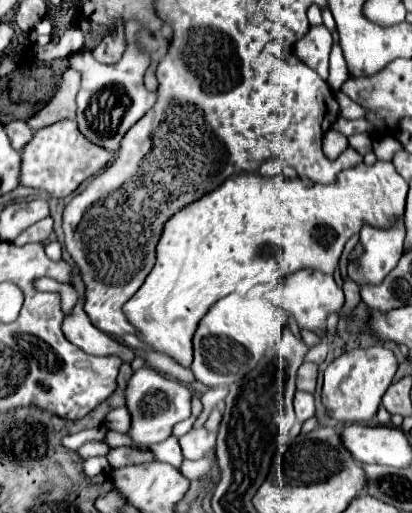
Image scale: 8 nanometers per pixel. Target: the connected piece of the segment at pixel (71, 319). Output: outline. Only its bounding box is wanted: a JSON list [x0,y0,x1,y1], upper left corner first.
[62,299,135,362]

